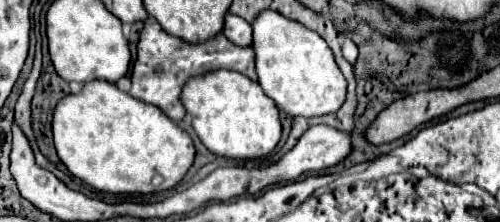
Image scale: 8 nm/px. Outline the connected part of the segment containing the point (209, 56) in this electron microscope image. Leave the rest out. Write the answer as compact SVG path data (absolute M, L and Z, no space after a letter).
M145 21L145 27L139 35L139 45L137 45L137 61L131 71L131 83L133 83L131 97L159 107L169 119L179 123L187 113L181 103L181 91L183 91L183 85L187 83L187 79L205 75L205 73L217 71L217 69L239 71L245 77L257 81L255 53L251 53L251 47L237 47L225 35L217 35L215 39L209 39L205 43L189 45L189 43L181 41L179 37L165 33L159 23Z

